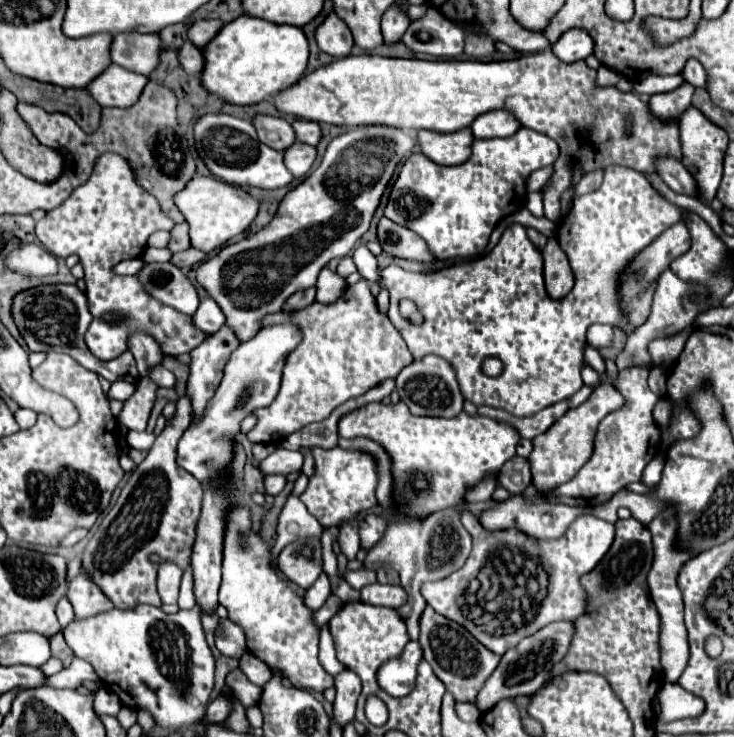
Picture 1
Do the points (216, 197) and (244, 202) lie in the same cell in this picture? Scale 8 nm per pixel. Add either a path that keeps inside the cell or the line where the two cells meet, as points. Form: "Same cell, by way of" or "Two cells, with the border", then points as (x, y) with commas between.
Same cell, by way of (230, 201)

